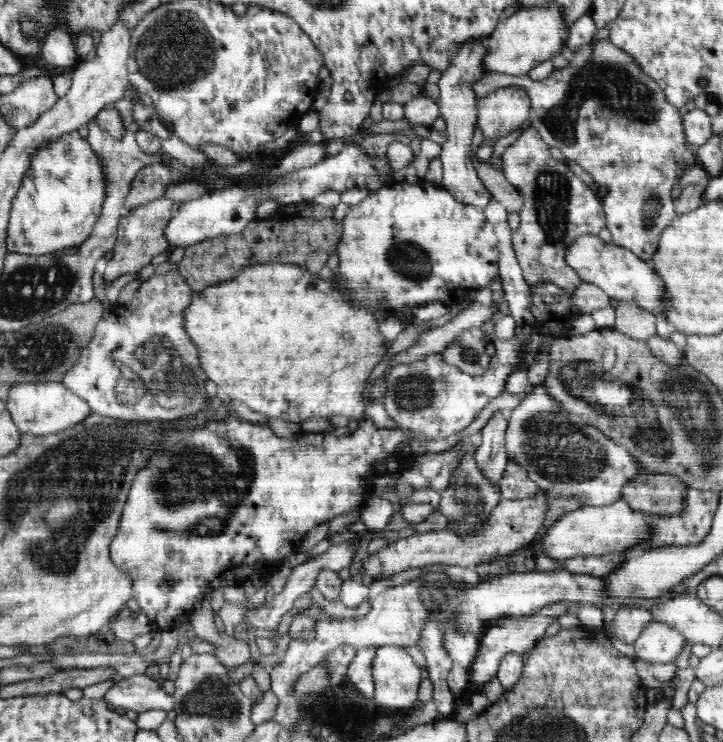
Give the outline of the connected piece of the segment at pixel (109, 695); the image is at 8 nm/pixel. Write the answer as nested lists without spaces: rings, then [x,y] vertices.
[[[132,675],[116,681],[101,699],[110,709],[124,708],[141,713],[149,710],[172,710],[176,699],[170,687],[160,687],[154,677]]]

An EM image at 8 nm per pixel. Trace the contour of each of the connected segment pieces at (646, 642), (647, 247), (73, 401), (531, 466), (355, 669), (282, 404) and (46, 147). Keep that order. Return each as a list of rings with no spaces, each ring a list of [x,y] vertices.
[[[652,620],[633,642],[633,646],[639,660],[652,664],[672,664],[686,641],[677,628]]]
[[[610,38],[600,40],[596,43],[592,40],[589,44],[586,44],[573,52],[573,54],[574,56],[567,67],[555,69],[552,71],[552,74],[544,80],[534,81],[528,75],[514,76],[498,74],[497,72],[486,72],[482,75],[480,80],[472,84],[472,89],[474,89],[477,98],[484,98],[485,96],[488,96],[488,94],[498,90],[498,88],[521,86],[525,90],[527,96],[529,96],[532,110],[538,115],[536,128],[543,138],[543,141],[550,146],[554,146],[554,148],[558,148],[568,161],[574,160],[578,166],[581,166],[586,172],[592,174],[595,189],[600,186],[608,188],[608,192],[602,196],[601,209],[605,214],[605,226],[611,232],[611,242],[630,250],[630,252],[633,252],[640,260],[650,262],[652,255],[656,252],[658,241],[660,240],[663,230],[666,229],[667,226],[670,226],[670,223],[677,216],[674,210],[671,191],[674,190],[674,186],[680,182],[680,177],[683,175],[683,172],[688,167],[699,162],[698,155],[686,149],[687,140],[683,129],[683,117],[680,117],[680,108],[676,108],[668,102],[664,91],[656,84],[656,81],[653,80],[653,78],[650,78],[639,67],[639,64],[633,60],[632,55],[628,55],[628,53],[624,53],[624,51],[618,49],[618,47],[614,47],[614,45],[610,43]]]
[[[62,382],[12,384],[7,398],[6,406],[21,434],[40,437],[60,433],[78,425],[92,414],[91,406]]]
[[[544,383],[528,390],[526,398],[508,413],[508,428],[506,428],[507,460],[524,467],[530,480],[533,480],[549,498],[578,498],[581,506],[610,506],[616,500],[621,500],[622,486],[636,474],[652,473],[641,468],[639,463],[629,454],[624,446],[604,436],[598,428],[584,423],[576,414],[567,412],[554,398],[548,395]]]
[[[373,646],[370,648],[362,648],[352,660],[352,664],[348,666],[347,680],[349,684],[354,684],[358,692],[362,693],[368,700],[372,700],[374,696],[375,686],[372,676],[372,664],[376,649]]]
[[[268,263],[254,264],[244,266],[234,280],[226,280],[226,282],[218,282],[216,286],[208,286],[200,292],[194,292],[194,298],[190,302],[190,306],[184,310],[184,327],[188,337],[192,339],[192,343],[198,347],[198,358],[200,366],[204,369],[206,376],[218,385],[218,395],[229,401],[244,402],[248,408],[252,408],[254,412],[266,414],[270,418],[281,418],[285,422],[303,423],[312,418],[312,416],[322,416],[322,418],[330,419],[332,416],[345,416],[348,419],[353,418],[358,421],[365,414],[365,405],[363,403],[362,393],[367,385],[368,378],[374,370],[374,366],[386,356],[388,348],[386,340],[378,331],[379,320],[376,316],[366,308],[354,303],[348,299],[344,300],[344,295],[332,287],[332,283],[318,278],[317,274],[310,274],[306,268],[296,264],[284,263]]]
[[[78,130],[44,142],[32,156],[22,186],[13,198],[7,226],[7,252],[42,256],[80,246],[102,214],[106,180],[101,160]]]

